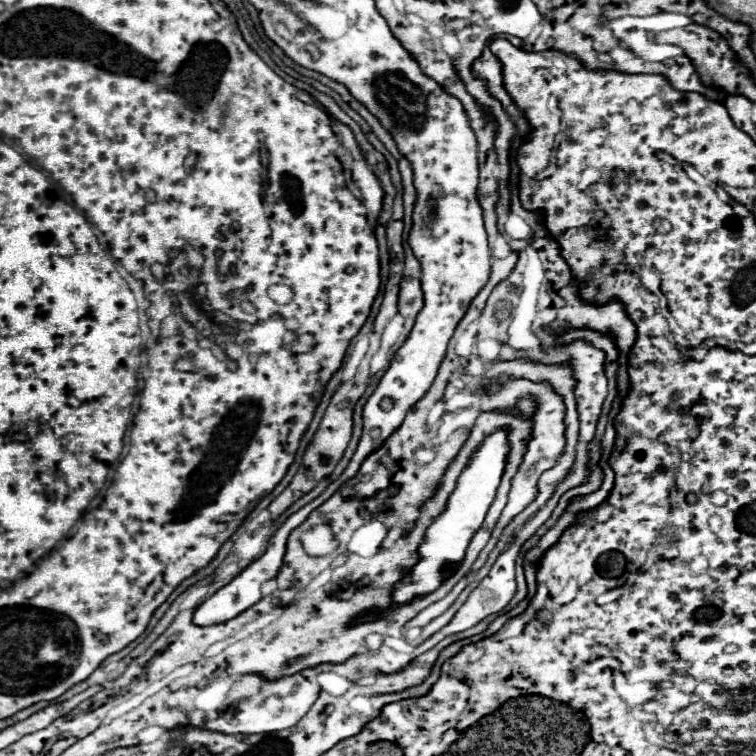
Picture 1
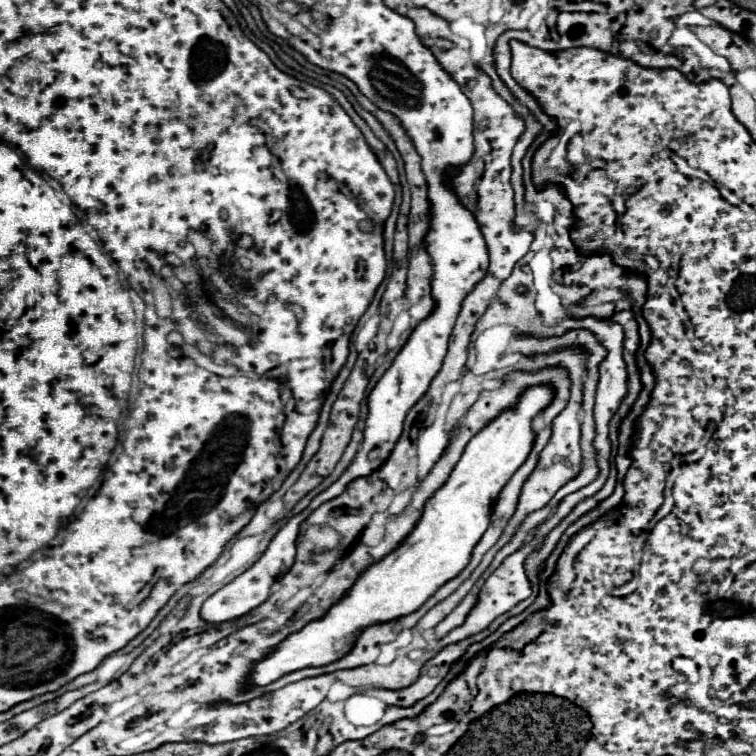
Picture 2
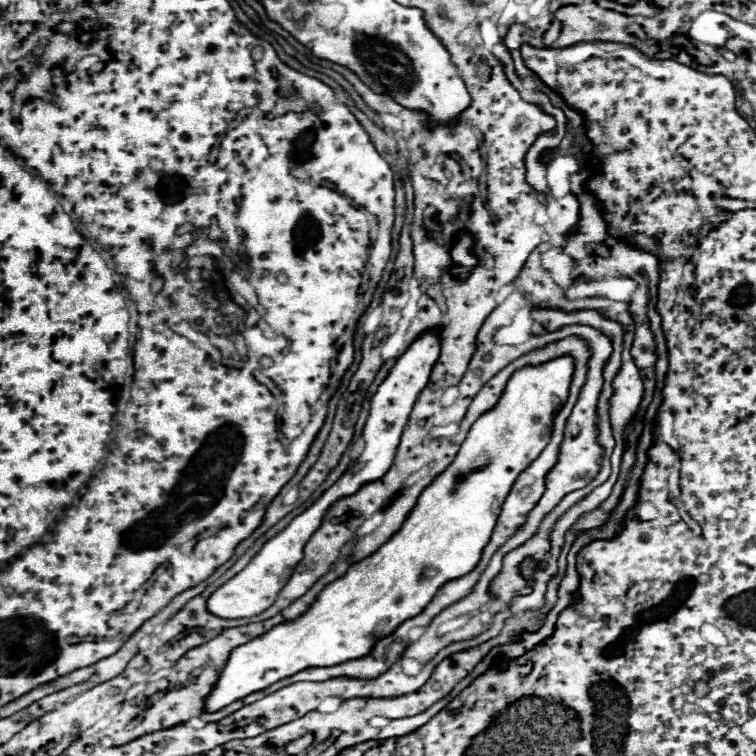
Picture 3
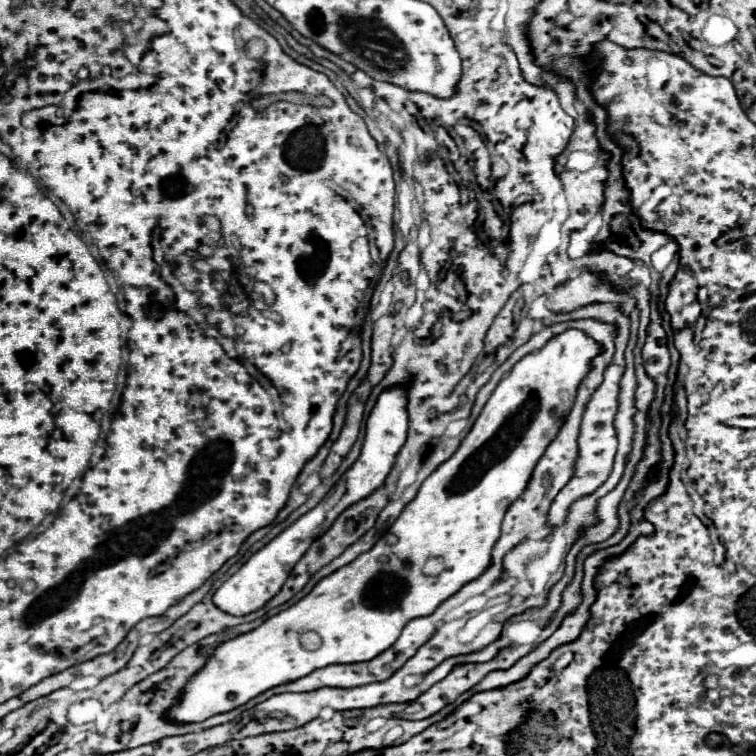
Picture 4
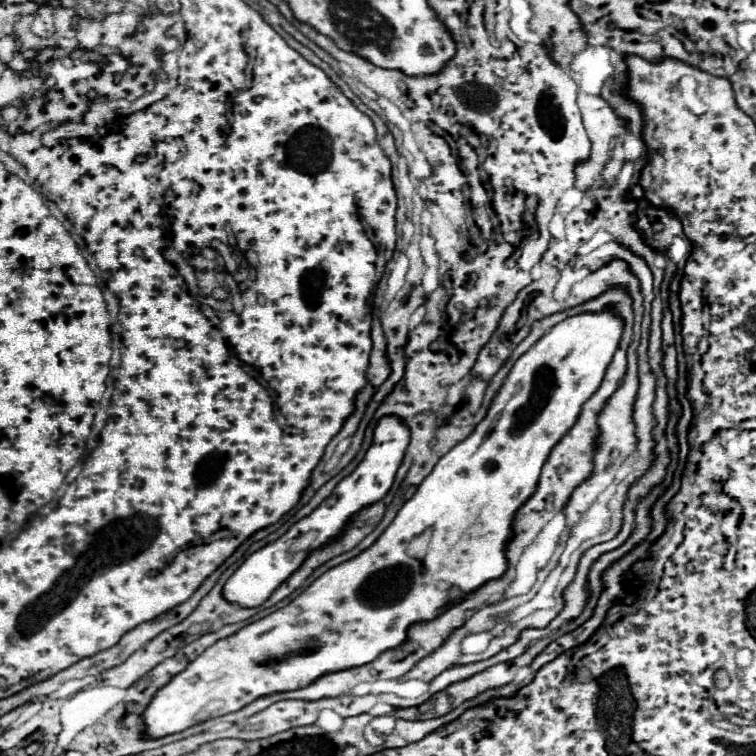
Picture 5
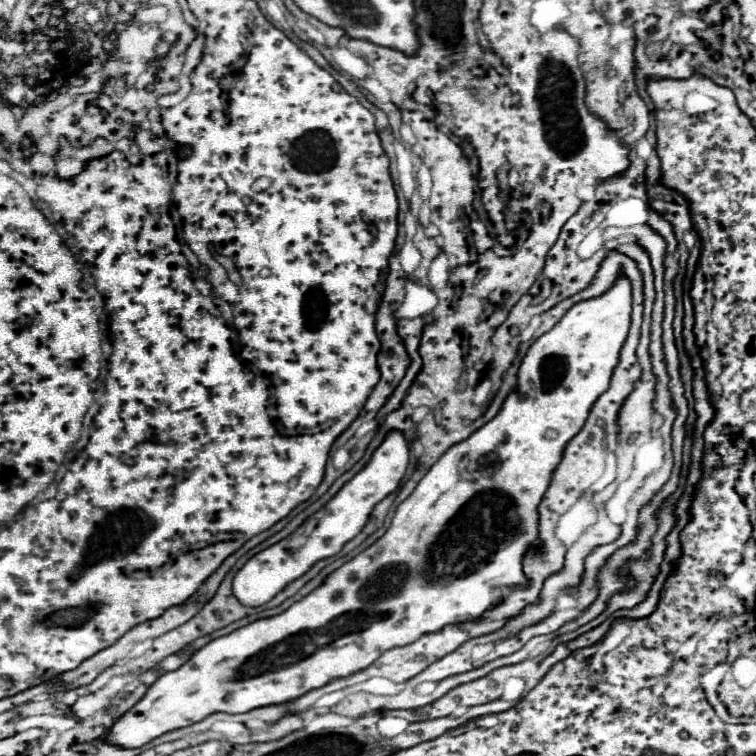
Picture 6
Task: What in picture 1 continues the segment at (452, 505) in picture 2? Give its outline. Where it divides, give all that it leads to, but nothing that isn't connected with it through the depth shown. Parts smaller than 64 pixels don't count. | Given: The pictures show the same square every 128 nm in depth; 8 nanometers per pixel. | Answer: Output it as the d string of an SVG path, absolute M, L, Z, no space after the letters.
M498 430L492 436L488 436L484 440L484 444L474 452L468 466L464 468L464 472L458 478L456 490L448 498L446 512L440 514L430 524L430 528L426 530L426 540L418 550L420 562L406 574L406 578L400 584L394 586L394 596L392 596L394 604L406 604L416 596L430 594L448 576L448 570L444 568L444 564L450 562L452 566L456 566L464 558L464 550L466 550L470 538L482 526L482 520L484 520L484 516L486 516L486 512L488 512L488 508L496 496L496 488L498 488L500 476L504 472L506 454L508 454L506 430Z

